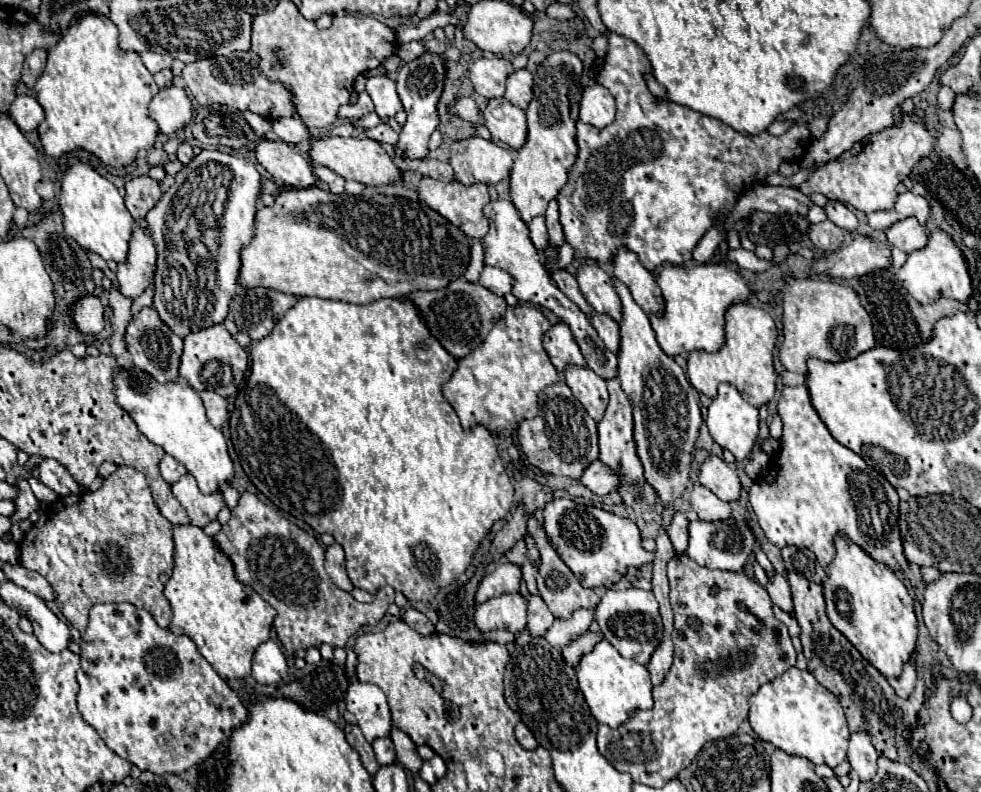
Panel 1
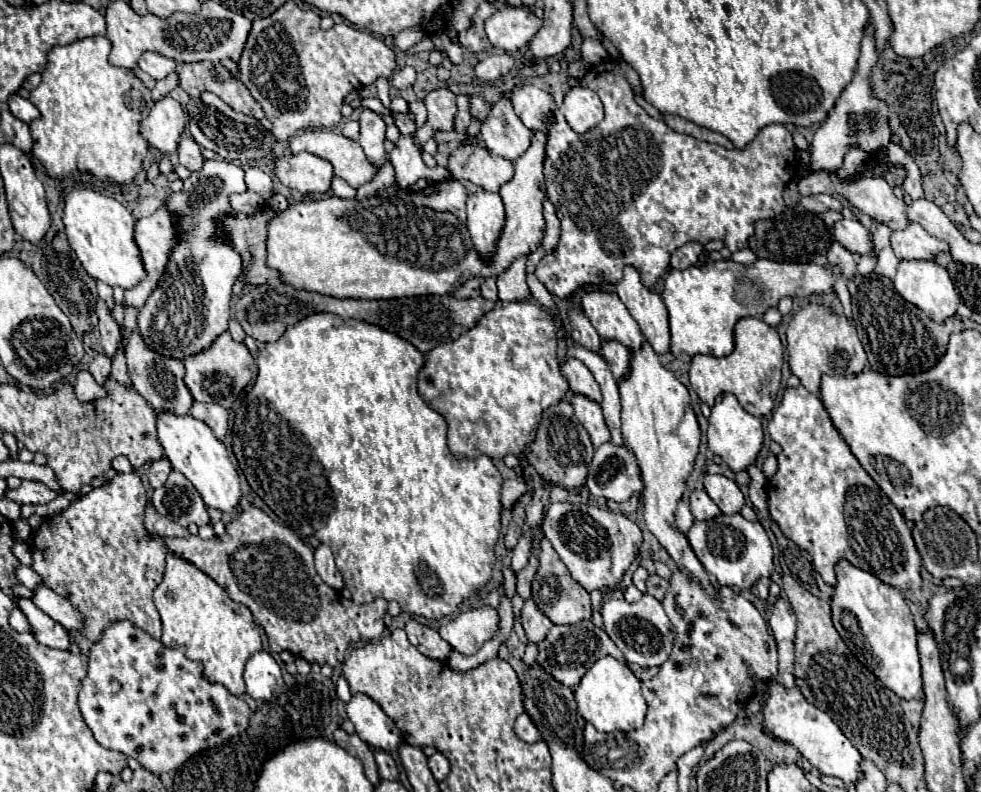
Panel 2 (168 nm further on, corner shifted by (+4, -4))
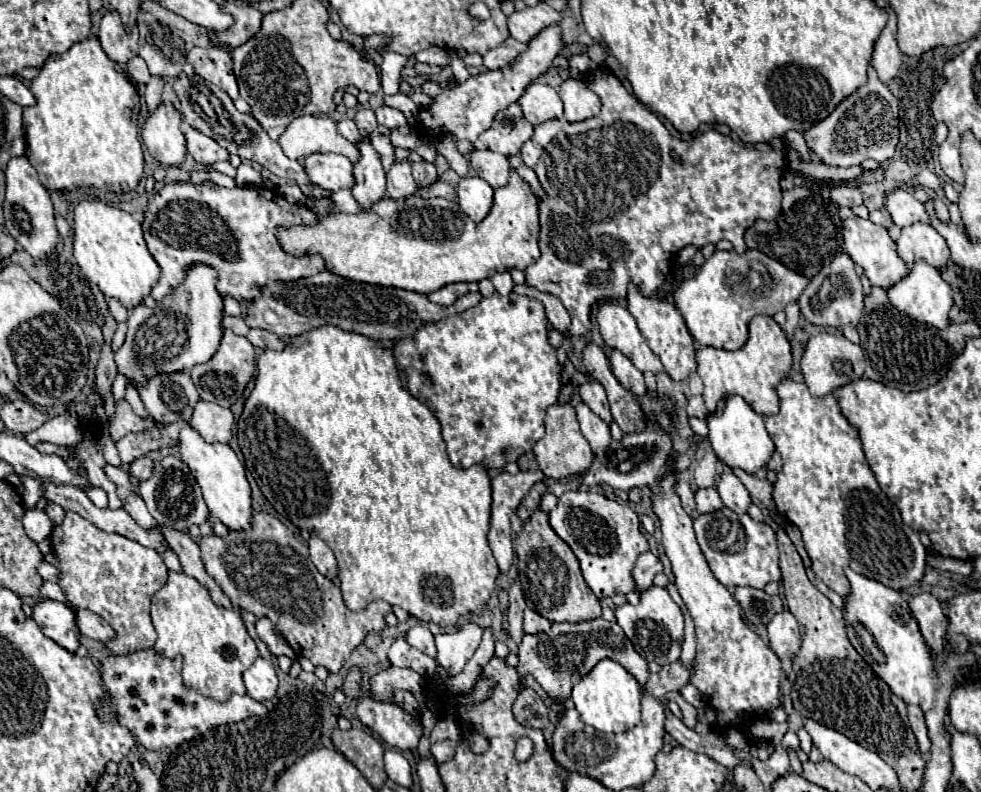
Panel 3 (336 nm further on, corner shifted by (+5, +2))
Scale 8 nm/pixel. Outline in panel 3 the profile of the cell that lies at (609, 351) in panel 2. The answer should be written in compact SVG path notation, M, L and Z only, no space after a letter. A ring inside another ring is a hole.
M611 351L611 371L613 375L617 377L617 381L627 389L631 391L635 397L641 397L647 387L645 387L645 381L643 381L643 373L619 351Z

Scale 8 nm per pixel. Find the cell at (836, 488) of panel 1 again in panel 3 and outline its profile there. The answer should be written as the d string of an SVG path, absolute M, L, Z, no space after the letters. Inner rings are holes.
M791 379L781 381L777 385L777 393L781 399L781 411L777 415L765 417L767 431L783 459L783 469L777 473L777 483L773 489L773 499L779 513L801 529L815 575L843 597L851 593L843 567L851 567L855 573L879 581L895 591L917 585L925 573L925 547L919 541L919 535L903 523L899 511L891 505L871 475L859 433L843 417L837 399L833 395L813 397L805 383L795 383Z

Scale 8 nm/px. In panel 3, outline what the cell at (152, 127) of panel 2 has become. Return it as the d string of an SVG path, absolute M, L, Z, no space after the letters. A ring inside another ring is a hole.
M159 105L157 111L145 121L141 141L151 157L163 167L181 165L185 161L187 147L181 133L181 115L171 105Z

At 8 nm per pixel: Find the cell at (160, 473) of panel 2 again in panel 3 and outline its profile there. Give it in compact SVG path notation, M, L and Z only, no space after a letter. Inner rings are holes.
M139 457L127 465L127 473L137 477L139 481L149 479L151 471L153 471L153 459L151 457Z

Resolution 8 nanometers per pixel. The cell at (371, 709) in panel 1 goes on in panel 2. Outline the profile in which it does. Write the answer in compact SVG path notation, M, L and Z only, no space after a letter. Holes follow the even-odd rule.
M356 693L346 703L346 713L362 741L388 753L398 751L402 735L396 723L384 713L384 709L374 699L370 699L364 693Z

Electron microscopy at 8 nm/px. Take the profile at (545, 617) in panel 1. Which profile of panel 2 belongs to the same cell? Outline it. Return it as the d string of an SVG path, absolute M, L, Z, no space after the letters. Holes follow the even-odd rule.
M526 599L524 607L522 607L522 625L524 625L528 641L540 643L548 635L548 631L554 623L536 607L534 599Z

